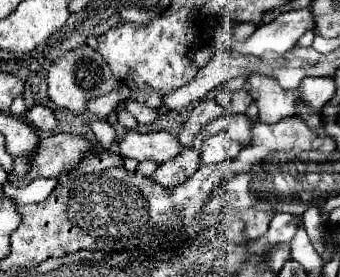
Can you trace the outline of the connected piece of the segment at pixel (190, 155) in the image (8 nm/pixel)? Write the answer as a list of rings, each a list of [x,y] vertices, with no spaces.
[[[183,146],[179,156],[159,164],[151,178],[161,186],[177,186],[183,184],[199,166],[201,166],[199,150],[195,146]]]

